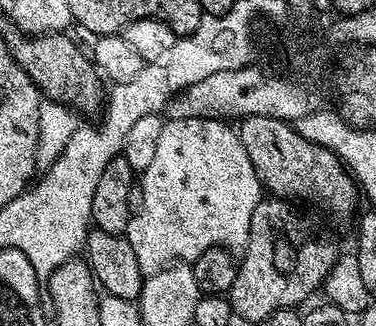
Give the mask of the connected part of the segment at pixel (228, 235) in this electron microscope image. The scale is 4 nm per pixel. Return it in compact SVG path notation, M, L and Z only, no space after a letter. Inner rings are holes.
M172 118L164 121L164 132L160 132L152 164L141 171L140 198L141 194L142 203L139 206L137 203L136 212L131 213L124 237L132 244L143 275L147 275L171 264L193 263L202 251L215 245L231 252L245 247L250 238L252 212L256 212L256 204L264 197L264 187L233 125L216 118Z

